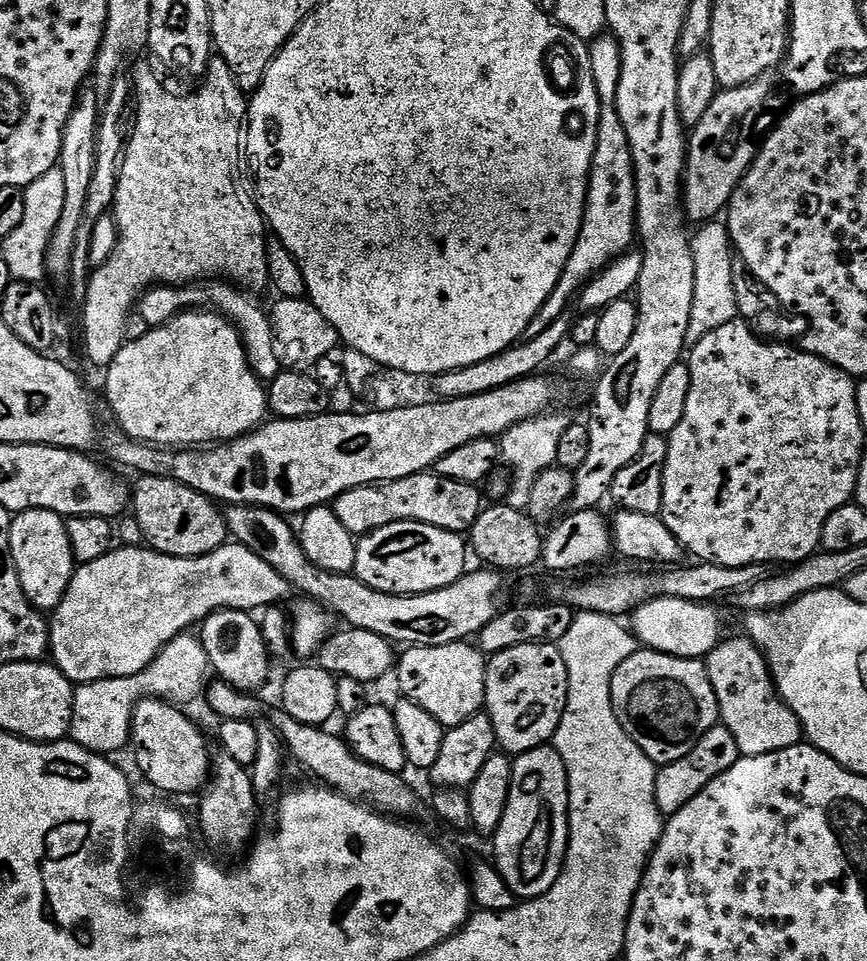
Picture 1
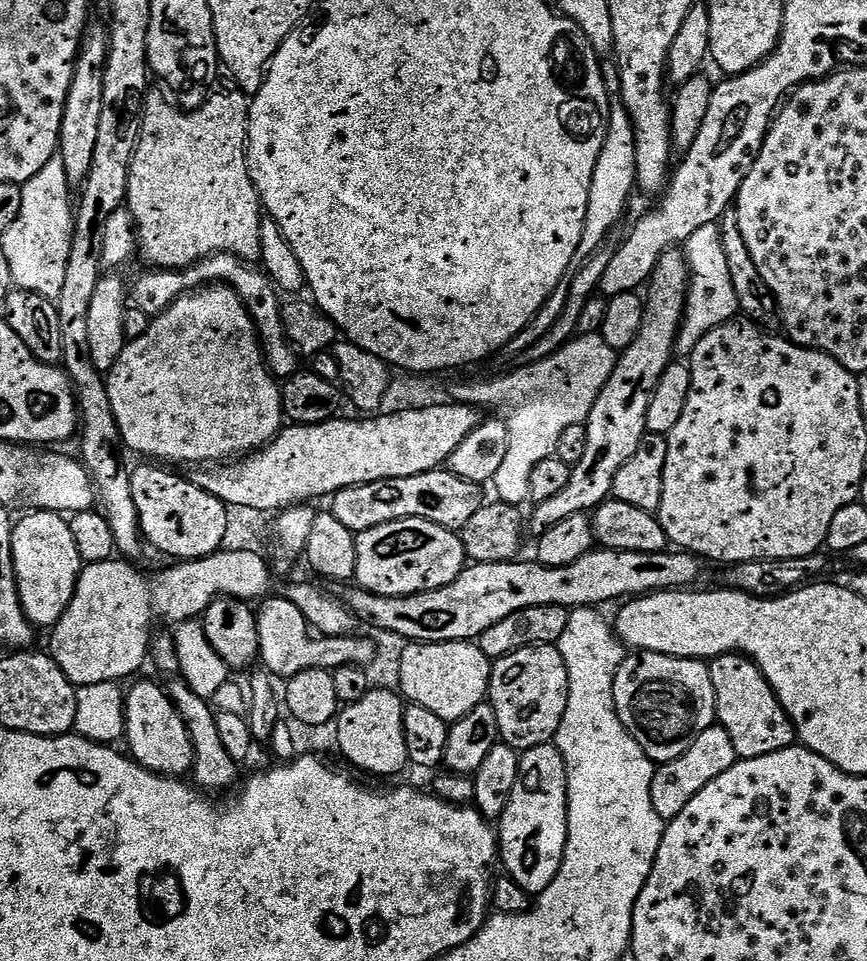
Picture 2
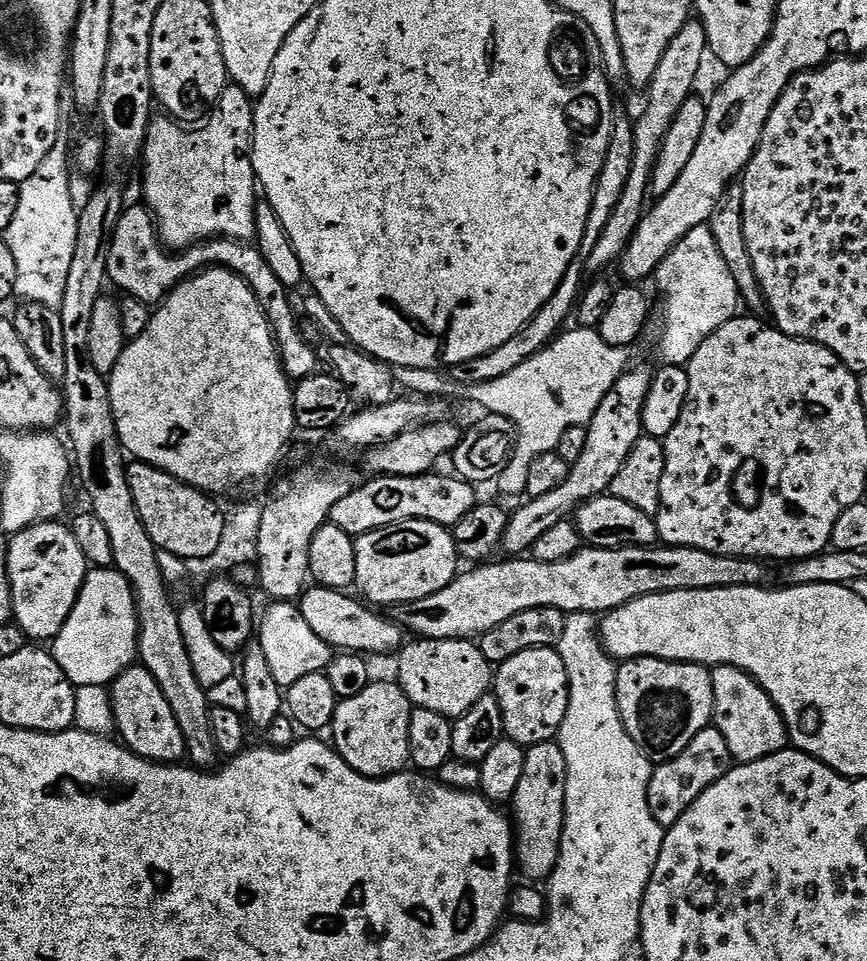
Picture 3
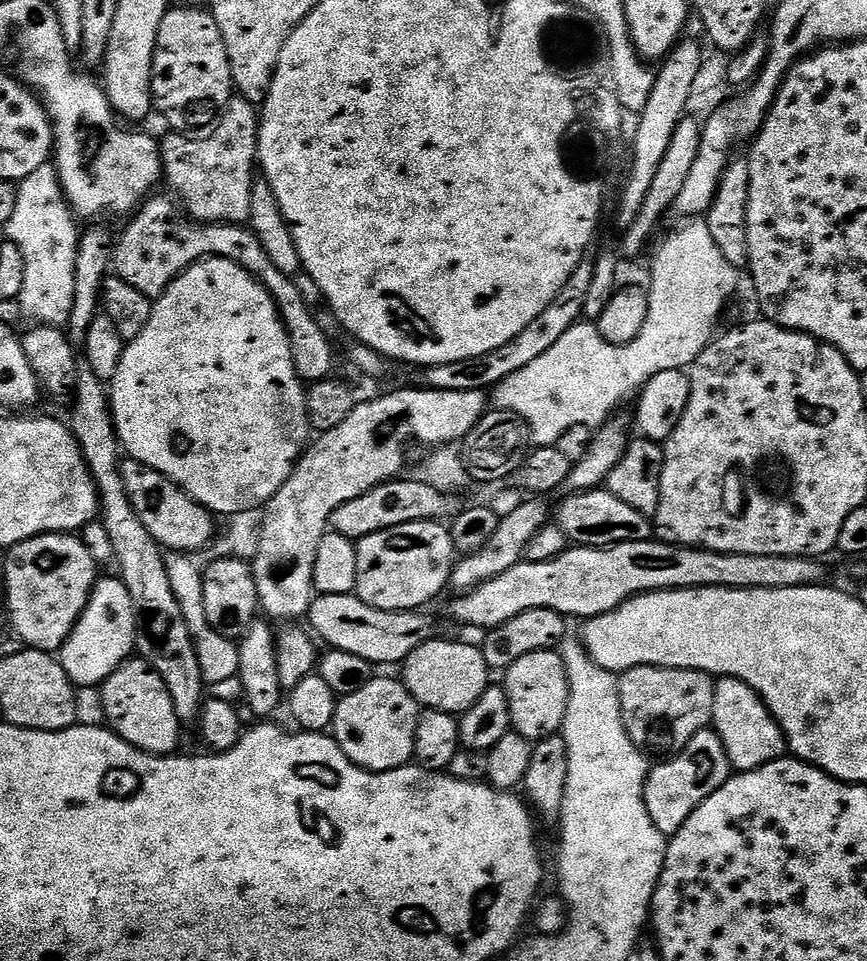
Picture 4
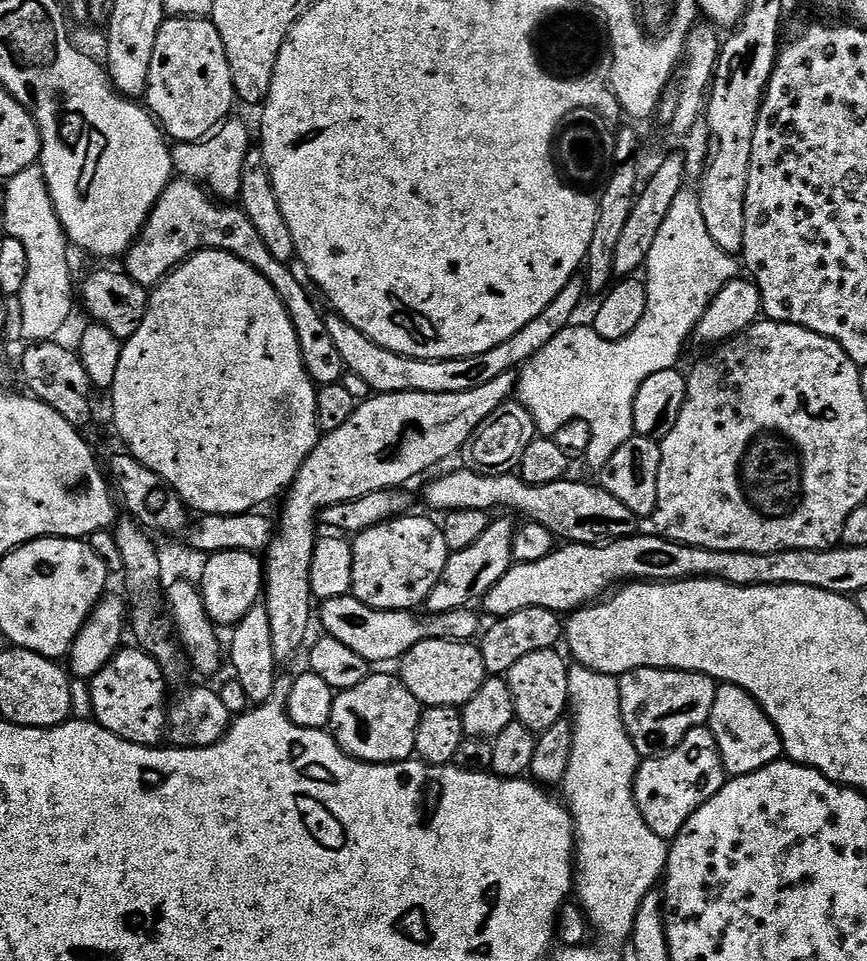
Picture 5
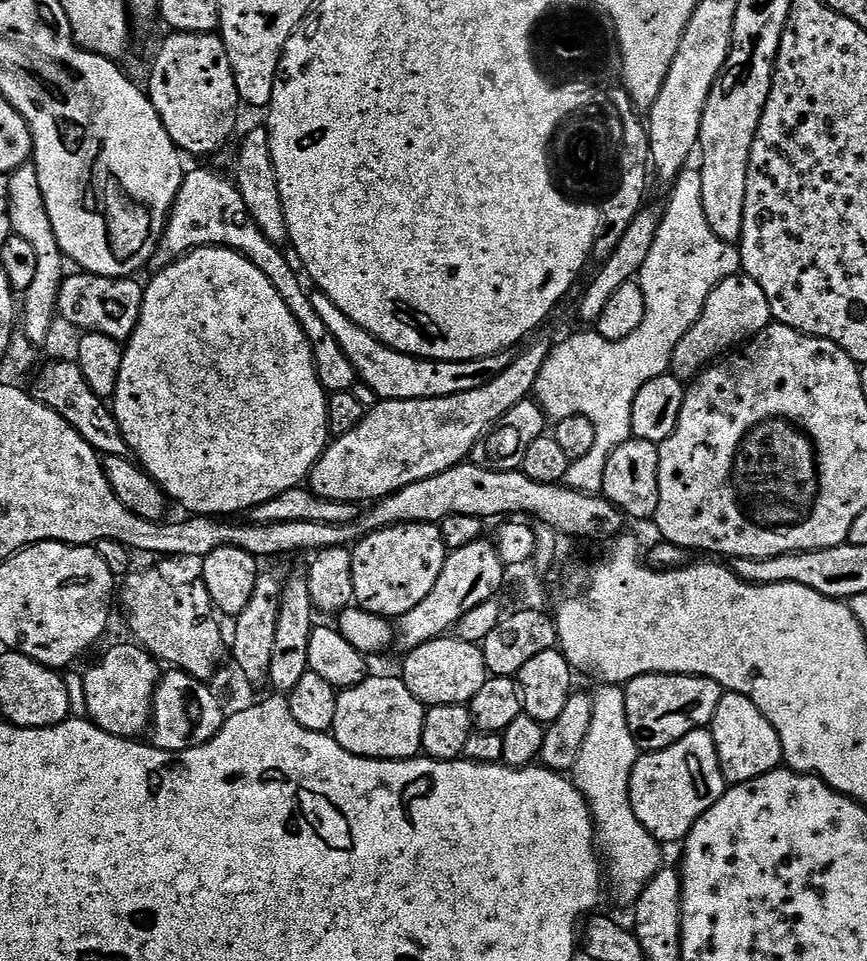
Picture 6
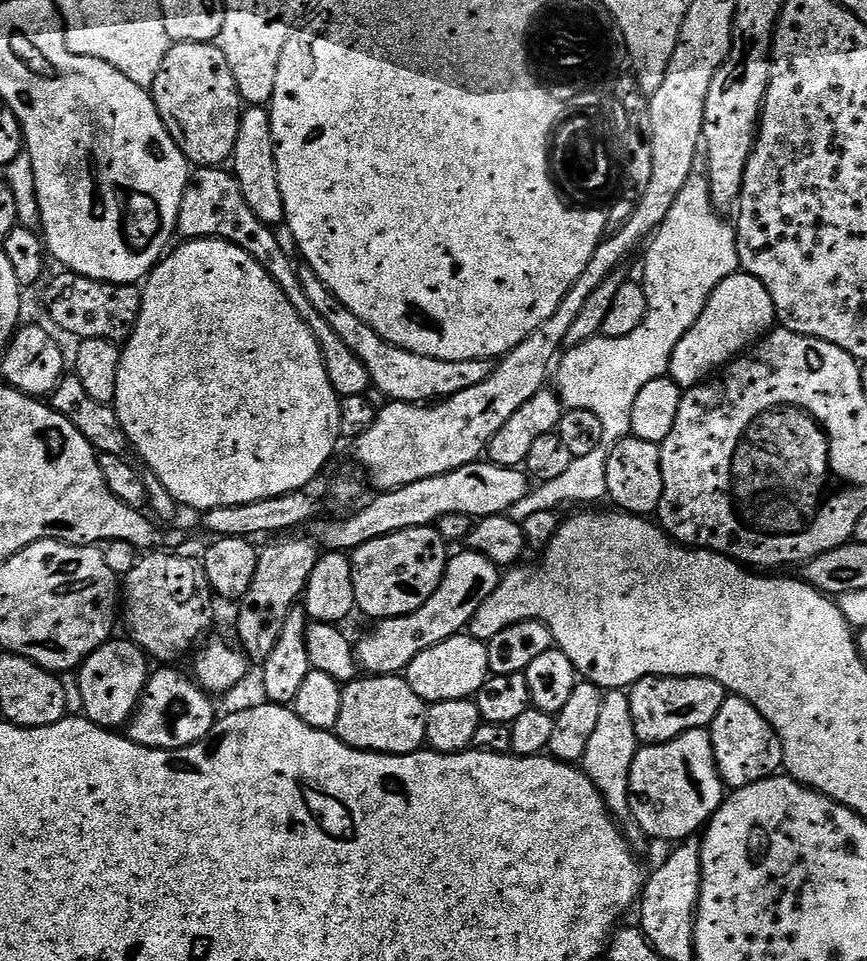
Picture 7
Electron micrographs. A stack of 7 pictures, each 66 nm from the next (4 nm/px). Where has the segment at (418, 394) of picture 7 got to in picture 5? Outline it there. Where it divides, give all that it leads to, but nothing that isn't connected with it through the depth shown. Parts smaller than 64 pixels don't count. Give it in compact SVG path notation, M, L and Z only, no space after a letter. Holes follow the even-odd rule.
M574 278L564 287L562 294L558 294L558 298L554 298L554 302L550 302L550 306L546 310L542 310L542 314L538 314L538 318L534 318L534 322L530 322L530 326L522 326L522 330L518 330L518 334L514 334L514 338L506 338L506 342L494 346L494 350L486 350L486 354L474 354L473 356L454 358L453 360L419 360L402 354L394 354L390 350L378 346L378 342L366 338L366 334L362 334L362 330L354 330L354 326L350 326L350 322L346 322L346 318L342 318L334 311L329 311L325 315L324 321L326 322L326 331L330 334L330 339L333 340L334 347L338 350L345 369L351 375L353 372L366 387L372 388L368 390L373 393L462 394L466 390L478 390L478 386L487 386L489 382L494 382L494 378L498 378L501 374L522 369L529 360L534 358L534 354L538 354L538 350L542 350L542 346L554 342L554 338L558 338L558 334L562 334L562 330L575 321L572 319L575 318L576 311L579 310L584 296L586 297L586 285L583 279Z

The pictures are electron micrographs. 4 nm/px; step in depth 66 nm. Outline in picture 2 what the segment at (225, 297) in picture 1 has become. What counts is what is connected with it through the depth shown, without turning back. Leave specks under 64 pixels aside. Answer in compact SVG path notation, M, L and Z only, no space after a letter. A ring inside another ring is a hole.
M217 252L183 270L144 271L148 272L140 276L140 300L138 300L142 314L150 318L161 316L179 296L199 289L201 286L227 284L244 299L244 304L248 307L248 313L256 327L256 335L260 337L260 346L264 350L264 362L268 365L268 371L277 378L296 375L298 355L289 344L287 334L284 332L281 293L259 267L250 266L249 261L231 256L229 252Z

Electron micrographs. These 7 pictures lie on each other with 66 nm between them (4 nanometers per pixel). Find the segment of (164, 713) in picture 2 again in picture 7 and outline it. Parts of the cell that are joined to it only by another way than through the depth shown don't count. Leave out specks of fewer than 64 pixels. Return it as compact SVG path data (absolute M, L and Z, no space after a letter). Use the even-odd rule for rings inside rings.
M130 638L107 640L84 659L78 669L82 686L83 715L99 728L120 730L131 720L150 675L150 657Z

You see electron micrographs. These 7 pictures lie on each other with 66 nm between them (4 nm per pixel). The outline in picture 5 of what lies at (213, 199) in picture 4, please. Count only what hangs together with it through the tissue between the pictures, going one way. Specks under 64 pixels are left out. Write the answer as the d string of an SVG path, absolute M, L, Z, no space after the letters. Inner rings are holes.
M232 118L221 124L211 136L197 143L177 143L171 149L172 166L183 179L205 185L215 199L232 202L242 190L242 166L246 166L246 158L253 144L253 137L252 140L248 137L247 126Z

